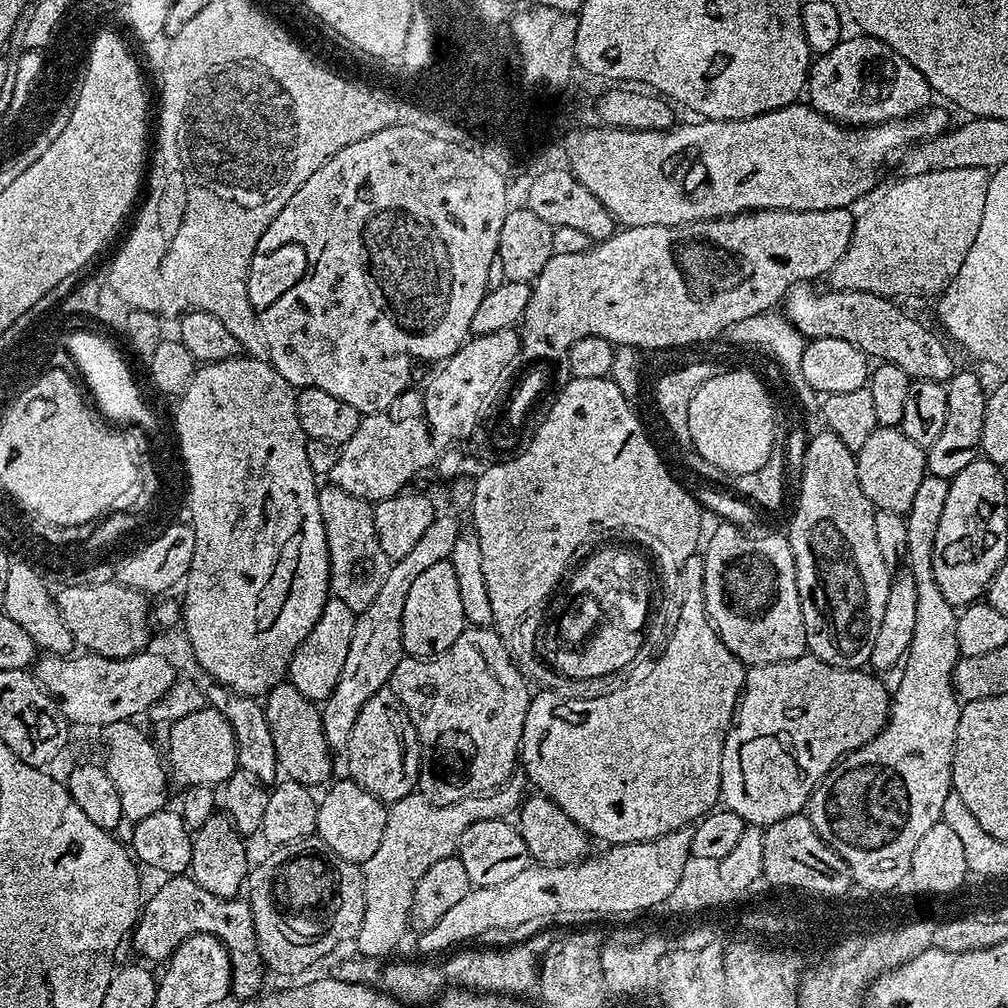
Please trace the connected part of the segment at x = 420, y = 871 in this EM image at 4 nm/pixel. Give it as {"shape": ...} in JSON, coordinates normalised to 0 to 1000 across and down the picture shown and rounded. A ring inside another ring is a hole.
{"shape":[[[516,760],[498,782],[458,793],[446,800],[431,800],[416,786],[390,795],[379,835],[371,850],[359,859],[364,879],[364,905],[353,932],[358,947],[378,952],[396,940],[407,925],[410,889],[421,866],[433,855],[451,848],[459,827],[472,815],[505,813],[506,808],[511,809],[521,793],[525,778],[524,769]]]}

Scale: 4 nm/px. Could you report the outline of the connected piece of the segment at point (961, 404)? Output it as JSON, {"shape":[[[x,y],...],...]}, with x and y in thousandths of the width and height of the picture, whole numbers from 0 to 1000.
{"shape":[[[952,369],[949,373],[941,372],[938,377],[940,386],[937,389],[937,418],[933,421],[933,430],[924,434],[925,441],[915,452],[915,460],[920,471],[929,472],[933,477],[944,475],[954,462],[958,462],[966,454],[967,445],[972,437],[972,417],[976,409],[978,396],[977,386],[972,386],[968,373],[964,369]]]}

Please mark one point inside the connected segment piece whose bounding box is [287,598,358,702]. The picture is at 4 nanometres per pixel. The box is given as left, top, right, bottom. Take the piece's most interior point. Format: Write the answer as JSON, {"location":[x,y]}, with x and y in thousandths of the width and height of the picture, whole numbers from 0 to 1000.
{"location":[313,662]}

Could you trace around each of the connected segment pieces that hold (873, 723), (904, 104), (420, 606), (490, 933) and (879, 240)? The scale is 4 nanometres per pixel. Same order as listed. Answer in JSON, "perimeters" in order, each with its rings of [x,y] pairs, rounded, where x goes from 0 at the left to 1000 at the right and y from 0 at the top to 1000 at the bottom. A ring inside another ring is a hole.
{"perimeters":[[[[804,649],[791,652],[790,655],[776,656],[771,659],[743,662],[738,669],[738,682],[734,688],[734,696],[726,712],[726,721],[722,723],[716,740],[716,772],[714,773],[714,789],[721,805],[732,808],[742,819],[761,819],[776,812],[793,810],[802,801],[806,785],[812,780],[814,772],[823,765],[841,747],[851,744],[859,736],[863,736],[876,724],[883,709],[883,687],[877,684],[868,670],[860,671],[857,665],[843,663],[824,663]]],[[[849,34],[846,35],[846,37],[846,40],[840,40],[840,38],[834,39],[822,53],[811,55],[809,59],[806,60],[808,62],[803,65],[803,67],[801,64],[800,91],[802,87],[802,97],[800,97],[800,99],[807,110],[813,112],[820,119],[828,120],[834,125],[840,125],[843,127],[860,127],[867,123],[877,123],[881,119],[900,119],[910,113],[916,112],[918,108],[924,104],[921,102],[923,102],[924,99],[927,99],[927,92],[925,88],[922,87],[912,75],[906,73],[900,66],[894,65],[884,55],[879,54],[877,45],[872,44],[871,41],[866,40],[865,37],[856,34]]],[[[442,555],[435,558],[433,563],[420,567],[419,573],[411,573],[411,581],[407,581],[401,606],[401,646],[406,652],[427,655],[446,645],[448,635],[454,633],[457,625],[454,573],[448,571],[447,555]]],[[[674,821],[673,823],[661,827],[653,833],[641,833],[636,837],[609,837],[598,842],[600,845],[596,849],[588,848],[586,851],[580,851],[570,857],[559,857],[556,861],[541,861],[539,859],[526,859],[522,863],[518,863],[518,867],[514,867],[511,871],[506,871],[506,875],[498,875],[498,879],[482,879],[481,881],[469,880],[467,885],[462,887],[462,891],[458,891],[458,895],[454,895],[454,899],[450,899],[435,915],[435,919],[431,919],[427,923],[416,926],[417,940],[422,949],[429,950],[434,946],[444,946],[449,942],[455,941],[457,938],[503,938],[506,937],[518,936],[520,932],[526,931],[535,925],[546,922],[547,917],[563,917],[560,919],[567,919],[572,915],[570,913],[595,913],[598,909],[619,909],[622,905],[639,905],[642,901],[647,901],[650,897],[658,898],[672,879],[677,868],[677,863],[681,860],[683,850],[687,848],[687,821]]],[[[951,167],[889,177],[886,183],[874,182],[866,187],[847,203],[849,211],[845,234],[824,268],[824,285],[843,290],[862,290],[870,295],[907,296],[916,290],[928,291],[948,269],[948,263],[960,247],[960,237],[966,229],[972,202],[976,199],[977,182],[977,168]]]]}

